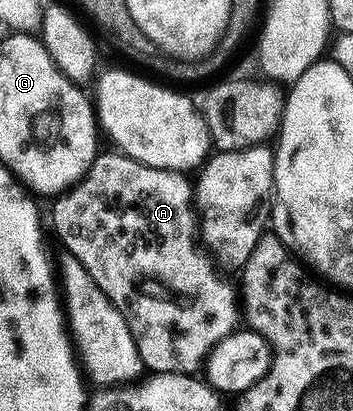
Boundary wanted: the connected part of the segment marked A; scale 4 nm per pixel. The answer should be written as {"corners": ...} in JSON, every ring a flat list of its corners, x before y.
{"corners":[[100,152,89,167,87,176,76,183,76,185,72,185,66,193,58,194,58,196,50,202,50,205,52,204,51,225,55,228,55,233,59,236,60,243,63,244,62,248,66,250,66,252,72,253,72,255,79,260,81,267,85,267,85,271,89,271,93,283,97,283,97,287,101,287,101,291,105,291,105,295,113,303,113,307,117,307,117,311,121,311,121,315,125,319,125,323,133,335,137,351,143,360,144,370,150,371,152,374,163,372,186,373,190,375,198,374,200,369,204,366,205,360,208,357,208,353,211,352,211,349,214,348,216,343,223,340,225,336,229,336,236,328,236,290,234,293,234,291,231,290,230,283,222,281,222,279,219,278,220,270,218,268,215,268,215,270,211,267,212,262,208,260,197,244,197,215,193,210,192,182,190,180,187,182,186,179,183,178,186,176,184,176,182,172,174,169,149,167,145,163,134,161,131,157,126,157,126,155,121,152,110,152,111,153]]}

